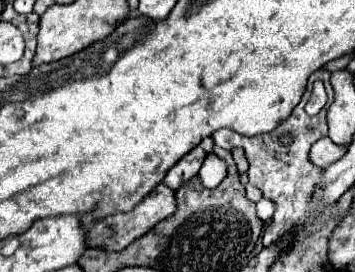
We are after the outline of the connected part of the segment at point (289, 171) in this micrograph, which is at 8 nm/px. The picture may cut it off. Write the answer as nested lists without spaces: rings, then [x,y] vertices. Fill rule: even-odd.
[[[323,68],[317,70],[309,78],[309,88],[307,88],[305,96],[301,98],[301,102],[295,106],[293,114],[287,120],[283,120],[275,130],[271,130],[263,136],[247,138],[247,136],[235,134],[233,130],[227,130],[227,128],[217,130],[213,134],[213,140],[217,146],[221,146],[225,150],[235,150],[235,148],[245,150],[245,156],[249,160],[249,172],[247,172],[249,182],[263,192],[263,198],[267,198],[275,204],[275,214],[273,214],[271,224],[267,224],[265,234],[263,234],[263,246],[271,246],[271,242],[277,242],[283,234],[287,234],[287,230],[291,230],[291,226],[295,226],[295,222],[307,222],[307,214],[311,214],[311,190],[315,190],[315,182],[319,182],[321,168],[317,168],[309,162],[309,148],[319,138],[327,136],[327,109],[333,103],[333,96],[335,96],[329,78],[331,78],[331,72],[327,72]],[[317,78],[321,78],[325,84],[328,101],[317,116],[307,116],[303,106],[309,100],[311,86]],[[287,132],[293,136],[293,144],[283,146],[283,144],[279,144],[279,136],[287,134]]]

